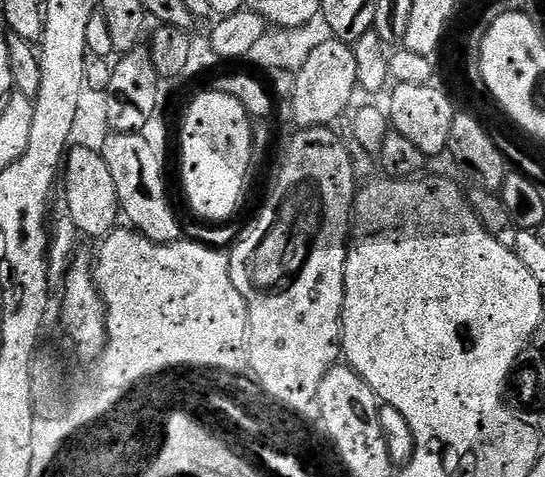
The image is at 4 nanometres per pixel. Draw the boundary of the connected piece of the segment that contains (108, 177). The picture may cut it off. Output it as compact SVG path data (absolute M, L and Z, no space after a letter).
M71 145L64 159L64 182L66 178L66 210L68 220L78 229L79 235L101 240L115 229L119 221L118 197L112 172L104 164L101 153L90 146Z

